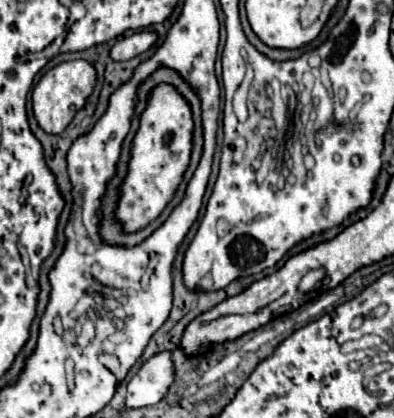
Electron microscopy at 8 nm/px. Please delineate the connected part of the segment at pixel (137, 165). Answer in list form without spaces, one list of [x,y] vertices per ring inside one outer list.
[[[160,84],[152,92],[148,108],[140,118],[140,128],[134,138],[128,176],[122,184],[122,196],[116,210],[118,220],[122,220],[128,232],[136,232],[144,228],[172,200],[182,180],[182,174],[190,162],[192,126],[194,126],[192,112],[186,100],[172,86]]]

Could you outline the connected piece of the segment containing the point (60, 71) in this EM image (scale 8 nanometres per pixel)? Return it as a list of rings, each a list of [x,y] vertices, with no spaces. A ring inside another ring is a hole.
[[[70,60],[50,68],[34,86],[32,92],[32,110],[40,124],[40,128],[48,134],[60,134],[72,122],[76,112],[80,112],[86,100],[92,96],[96,88],[96,68],[86,60]]]

